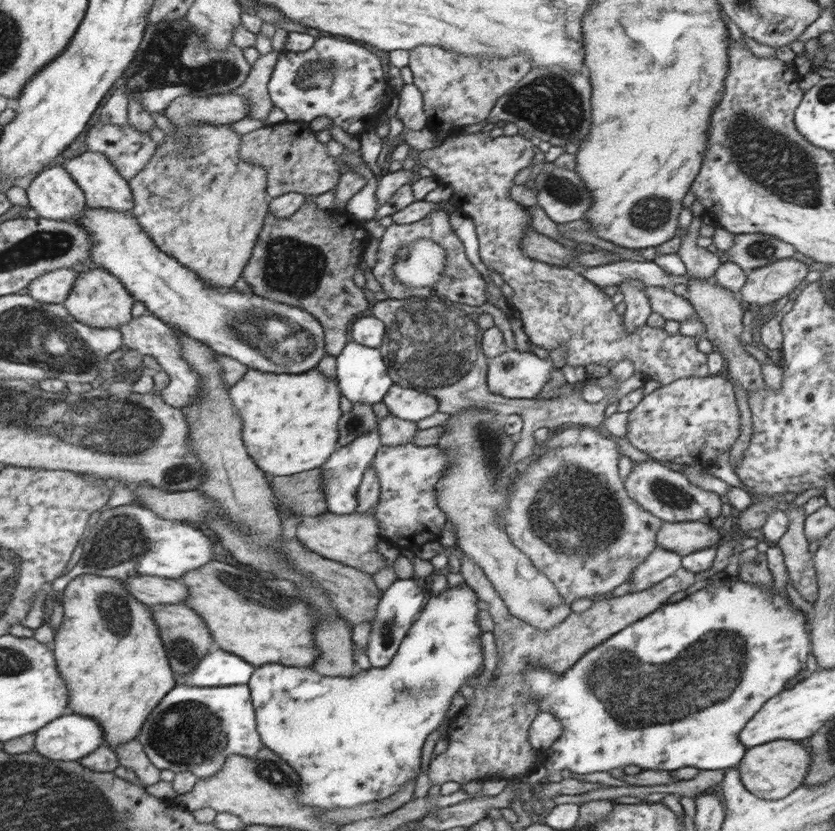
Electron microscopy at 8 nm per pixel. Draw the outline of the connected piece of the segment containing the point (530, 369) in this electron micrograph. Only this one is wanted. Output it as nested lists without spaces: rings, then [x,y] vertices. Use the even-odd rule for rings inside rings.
[[[508,350],[489,359],[488,390],[515,400],[533,399],[553,370],[549,358],[539,358],[529,351]]]

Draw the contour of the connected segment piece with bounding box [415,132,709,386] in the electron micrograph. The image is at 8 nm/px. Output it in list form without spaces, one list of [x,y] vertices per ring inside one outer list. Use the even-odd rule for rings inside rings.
[[[487,133],[455,134],[447,136],[439,147],[415,153],[417,167],[429,169],[436,181],[443,186],[452,188],[452,198],[457,208],[472,220],[478,241],[478,255],[487,270],[499,274],[501,280],[511,288],[513,293],[507,300],[512,304],[512,312],[522,322],[522,331],[531,344],[550,351],[552,348],[564,345],[567,347],[567,366],[582,366],[599,364],[611,368],[621,360],[630,360],[635,372],[645,374],[646,379],[654,380],[660,386],[670,385],[681,378],[699,377],[708,374],[705,366],[705,352],[695,348],[695,340],[691,336],[667,336],[661,327],[644,324],[634,332],[624,330],[623,315],[617,315],[613,310],[611,296],[601,292],[600,287],[589,282],[582,274],[573,269],[539,262],[529,258],[520,250],[520,242],[525,233],[533,229],[529,226],[529,212],[521,208],[511,198],[511,188],[514,185],[515,174],[526,168],[533,156],[529,140],[525,136],[497,136],[490,138]]]

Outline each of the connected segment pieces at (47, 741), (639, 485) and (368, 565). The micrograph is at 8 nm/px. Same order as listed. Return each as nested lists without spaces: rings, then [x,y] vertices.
[[[83,714],[61,716],[37,732],[33,750],[56,761],[79,761],[106,745],[105,729]]]
[[[635,461],[625,479],[628,497],[663,522],[697,521],[710,523],[721,512],[721,500],[714,492],[691,484],[683,473],[673,471],[658,461]]]
[[[374,507],[364,513],[335,514],[325,512],[321,514],[319,523],[313,527],[307,526],[305,522],[299,523],[298,527],[294,529],[293,535],[313,552],[372,575],[386,566],[385,560],[377,552],[377,542],[381,537],[379,536],[380,525],[376,521]]]

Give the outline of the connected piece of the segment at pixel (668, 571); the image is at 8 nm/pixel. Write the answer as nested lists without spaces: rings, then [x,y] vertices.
[[[657,546],[632,570],[627,594],[652,589],[653,586],[672,577],[672,574],[679,569],[679,560],[683,558],[679,558],[676,551],[665,550]]]

